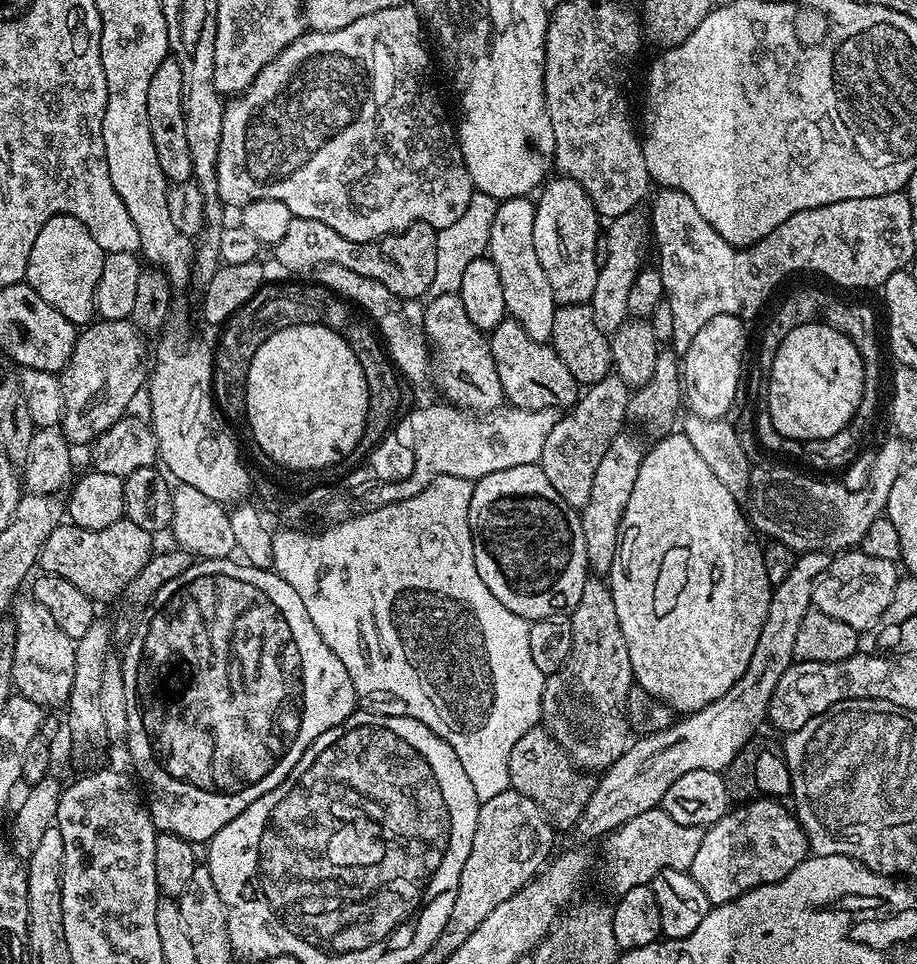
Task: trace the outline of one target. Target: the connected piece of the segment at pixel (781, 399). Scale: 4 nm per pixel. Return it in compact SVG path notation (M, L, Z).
M813 322L782 338L766 380L774 430L788 440L825 440L855 421L864 396L864 363L846 334L827 322Z

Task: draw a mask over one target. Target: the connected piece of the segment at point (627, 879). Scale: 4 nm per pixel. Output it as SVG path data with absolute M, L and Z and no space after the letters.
M663 807L646 810L638 818L630 818L621 828L608 833L604 844L604 868L608 871L608 884L616 894L634 886L651 885L652 879L662 870L691 869L706 832L698 826L682 826L664 812Z

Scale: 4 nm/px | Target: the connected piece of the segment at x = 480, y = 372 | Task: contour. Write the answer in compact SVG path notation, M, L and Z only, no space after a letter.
M444 294L442 298L424 304L424 332L428 336L432 357L431 375L447 403L473 414L494 412L505 407L502 382L498 382L494 354L490 354L489 337L470 322L460 295Z

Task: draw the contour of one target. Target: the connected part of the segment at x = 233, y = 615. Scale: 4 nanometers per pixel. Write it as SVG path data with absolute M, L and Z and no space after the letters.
M236 558L201 559L191 564L182 574L178 574L178 578L170 578L170 582L166 582L166 586L158 590L144 615L136 621L126 644L128 649L122 652L128 723L126 749L132 755L133 766L140 771L139 779L144 779L160 795L150 800L152 821L157 833L169 832L184 840L191 840L196 846L211 840L214 834L218 834L218 830L222 830L222 826L226 826L226 822L238 818L238 814L242 814L242 810L246 810L250 802L274 790L274 786L288 777L298 758L306 754L308 747L321 734L338 726L358 708L354 682L350 682L346 666L342 666L338 654L334 654L334 650L330 650L330 646L322 642L322 634L318 634L314 622L310 622L310 614L306 614L306 606L302 606L302 598L298 598L294 586L290 586L290 582L283 580L275 570L255 568L254 565Z

